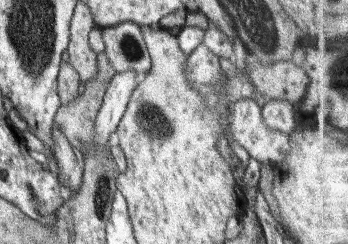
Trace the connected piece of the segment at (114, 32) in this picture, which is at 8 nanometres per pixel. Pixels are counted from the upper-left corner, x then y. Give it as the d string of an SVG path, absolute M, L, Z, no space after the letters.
M134 22L102 27L104 52L116 74L132 71L145 76L151 70L151 57L140 27Z

